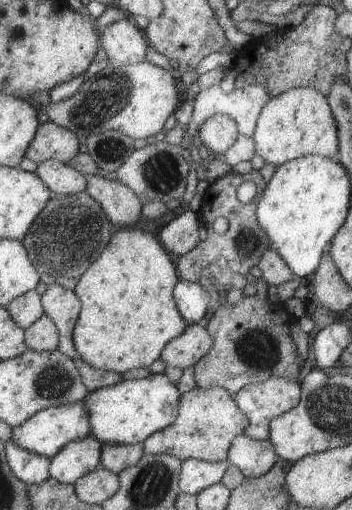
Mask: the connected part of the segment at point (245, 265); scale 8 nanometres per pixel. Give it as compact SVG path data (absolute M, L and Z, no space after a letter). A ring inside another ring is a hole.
M230 170L224 174L224 176L213 180L211 185L205 188L197 213L207 228L207 235L204 240L199 240L194 248L191 248L186 254L177 256L174 261L177 276L180 280L196 283L200 270L210 264L210 262L214 263L216 258L220 258L220 256L222 256L228 264L228 274L237 272L245 276L249 268L257 264L260 255L263 255L263 252L268 250L268 237L260 228L255 215L258 194L262 194L262 192L258 190L258 192L254 194L254 197L246 204L236 199L237 186L246 180L264 182L258 171L252 170L249 173L239 175ZM218 216L222 216L228 223L224 234L217 234L211 227L212 221L218 218Z

